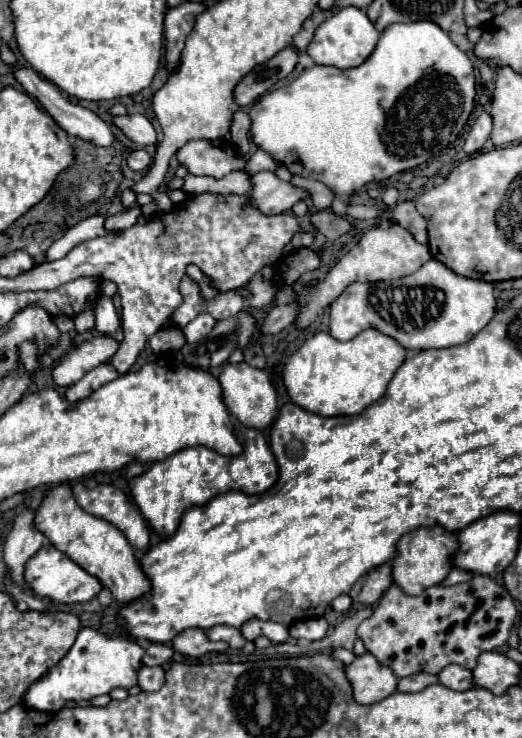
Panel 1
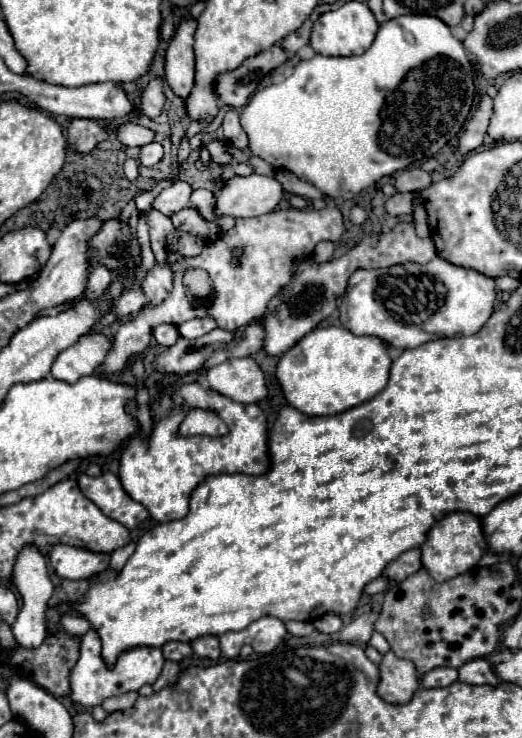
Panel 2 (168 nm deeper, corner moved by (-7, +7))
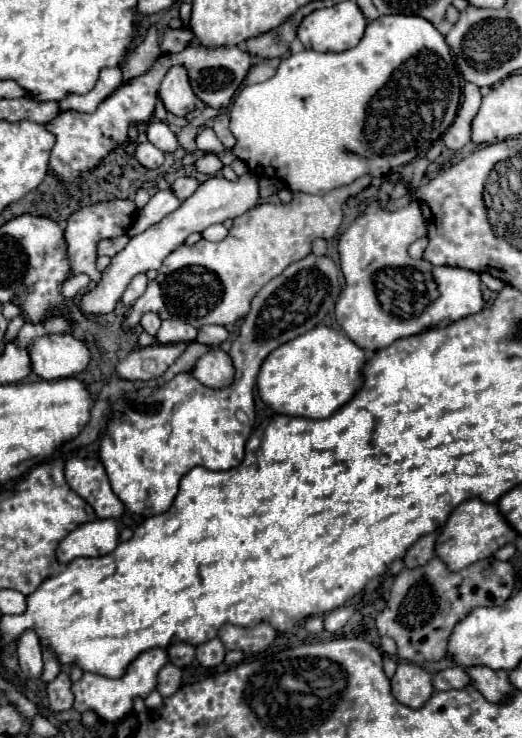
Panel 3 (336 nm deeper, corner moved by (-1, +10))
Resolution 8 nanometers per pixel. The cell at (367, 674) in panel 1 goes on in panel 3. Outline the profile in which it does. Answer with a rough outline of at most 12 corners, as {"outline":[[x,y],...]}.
{"outline":[[398,664],[394,698],[414,710],[434,694],[432,674]]}

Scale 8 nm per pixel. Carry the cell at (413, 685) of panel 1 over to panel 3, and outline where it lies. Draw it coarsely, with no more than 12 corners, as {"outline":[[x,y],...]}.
{"outline":[[452,666],[434,676],[436,690],[462,690],[470,684],[464,668]]}

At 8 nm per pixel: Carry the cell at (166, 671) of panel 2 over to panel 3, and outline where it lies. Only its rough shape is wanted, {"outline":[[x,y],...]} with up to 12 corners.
{"outline":[[166,664],[158,674],[158,692],[172,696],[182,684],[182,670]]}

